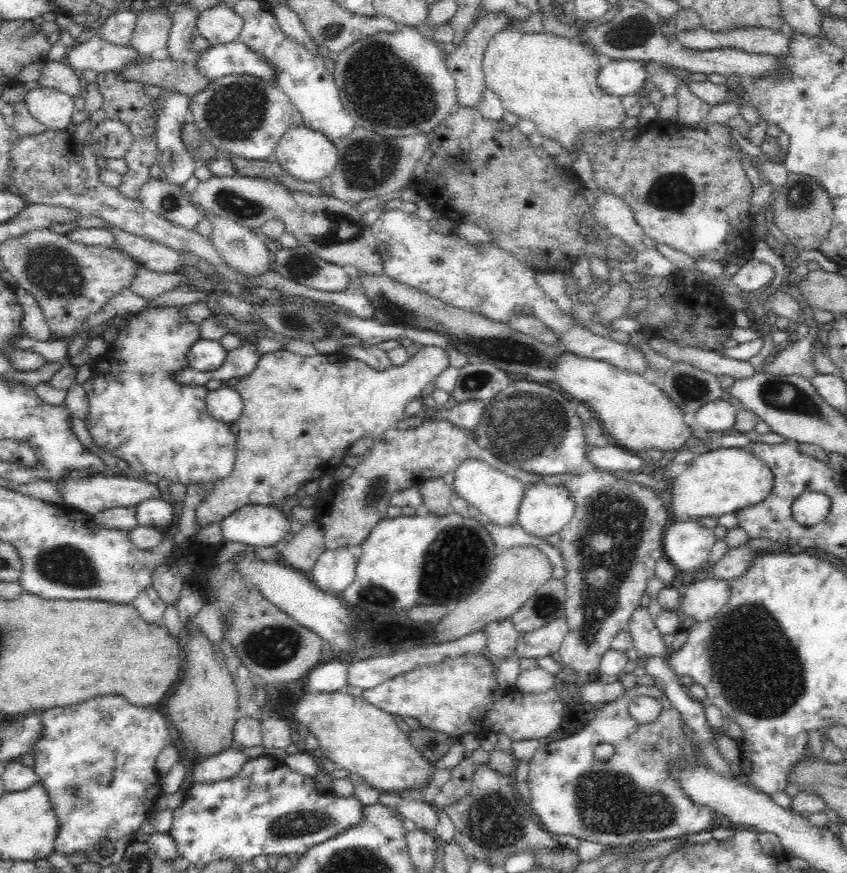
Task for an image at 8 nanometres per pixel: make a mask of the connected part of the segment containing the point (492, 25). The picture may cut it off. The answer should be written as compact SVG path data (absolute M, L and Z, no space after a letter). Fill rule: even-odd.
M478 11L472 28L469 28L464 33L460 44L456 45L454 51L445 55L448 71L450 71L454 79L456 79L459 105L476 107L481 102L482 92L484 92L485 88L485 80L481 67L484 51L494 34L508 26L511 21L513 21L513 19L502 12Z

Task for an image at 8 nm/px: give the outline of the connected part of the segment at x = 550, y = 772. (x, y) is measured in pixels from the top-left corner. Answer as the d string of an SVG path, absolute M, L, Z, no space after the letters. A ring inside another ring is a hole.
M636 684L631 690L626 690L623 697L605 703L593 720L576 734L538 747L528 762L526 781L530 796L527 807L550 834L571 834L579 839L603 844L608 849L624 844L633 845L640 840L658 842L712 829L720 823L719 817L709 808L694 804L667 774L669 764L676 759L682 759L684 765L690 767L696 761L702 761L697 747L684 736L684 726L686 724L681 714L671 705L664 692L653 685ZM636 696L651 696L661 704L660 714L654 722L638 724L634 721L628 708ZM603 743L614 746L614 754L606 761L594 757L594 747Z

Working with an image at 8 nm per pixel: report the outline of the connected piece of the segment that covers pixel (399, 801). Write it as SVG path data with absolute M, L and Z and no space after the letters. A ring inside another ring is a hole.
M396 792L383 796L382 800L388 806L398 809L403 815L416 825L417 829L432 832L436 826L436 807L429 802L418 802L411 798L400 798Z

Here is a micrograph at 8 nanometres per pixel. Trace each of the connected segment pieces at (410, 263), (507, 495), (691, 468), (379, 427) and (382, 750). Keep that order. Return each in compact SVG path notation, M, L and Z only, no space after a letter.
M399 209L382 212L371 229L376 238L378 255L382 259L383 273L396 282L494 322L508 323L514 313L529 306L534 316L560 335L566 351L603 360L630 372L641 375L646 373L644 355L640 350L635 350L636 344L620 344L574 324L570 313L562 313L536 281L536 270L522 264L512 254L502 251L502 248L489 243L469 244L458 233L440 233L432 227L431 221Z
M474 457L462 460L454 470L453 492L467 503L478 509L484 518L492 523L503 525L517 524L517 512L525 486L516 477L508 476L505 472L494 468L490 463Z
M723 448L691 455L686 459L686 469L669 484L664 494L669 502L668 511L678 518L720 517L736 512L748 505L758 504L771 489L769 468L743 448Z
M425 346L402 366L393 365L384 371L376 371L366 363L339 352L300 356L278 349L263 354L246 376L230 384L243 402L241 415L237 418L239 430L234 470L224 480L214 483L206 502L198 506L198 528L209 522L220 524L225 516L241 506L280 505L284 497L294 495L301 488L300 484L320 480L325 472L337 469L354 442L361 438L382 438L386 430L395 428L400 420L404 420L406 404L424 396L434 378L447 366L448 357L444 349L437 346Z
M346 688L336 692L304 694L298 700L292 718L292 721L298 724L303 732L310 733L318 740L318 753L326 755L329 760L336 762L337 766L350 771L350 774L364 776L365 780L381 793L386 790L398 792L406 787L412 790L421 789L434 774L431 762L419 752L415 752L409 736L399 729L393 715L370 704L362 695L354 696L348 693Z

